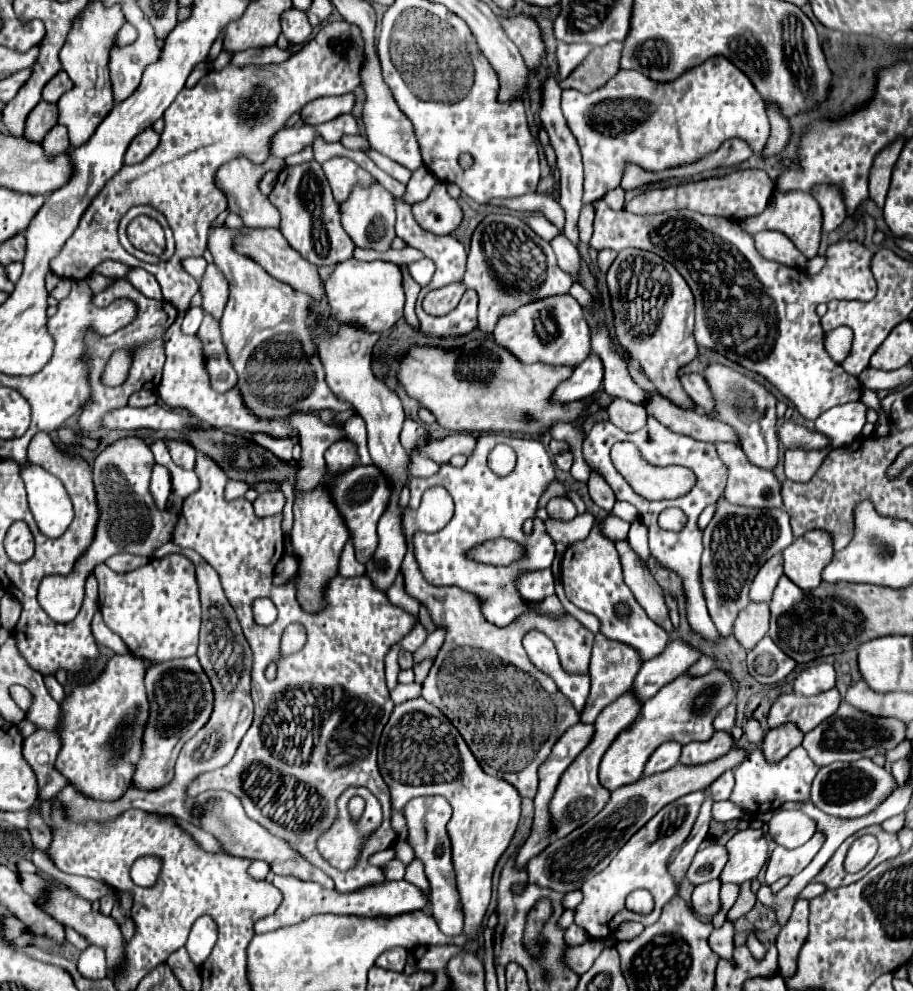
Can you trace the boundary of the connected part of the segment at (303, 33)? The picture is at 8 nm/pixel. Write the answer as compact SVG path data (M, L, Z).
M294 7L288 9L286 15L282 15L282 33L290 45L304 43L312 33L312 25L308 23L306 13L302 13Z

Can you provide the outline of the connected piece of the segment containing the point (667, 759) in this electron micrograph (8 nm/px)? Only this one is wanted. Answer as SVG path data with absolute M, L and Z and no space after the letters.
M670 741L670 743L662 743L662 747L658 747L650 761L646 763L646 769L644 769L644 775L654 775L654 773L660 773L660 771L666 771L670 767L674 767L680 759L680 749L682 745L676 743L676 741Z

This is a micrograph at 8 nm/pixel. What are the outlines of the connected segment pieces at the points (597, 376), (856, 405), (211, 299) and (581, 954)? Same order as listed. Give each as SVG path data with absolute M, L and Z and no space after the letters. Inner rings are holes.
M590 355L582 365L574 369L570 379L562 381L554 389L554 401L572 403L590 397L602 385L602 361L596 355Z
M862 401L846 403L842 407L832 407L824 411L814 422L818 433L826 435L834 447L852 445L866 423L866 405Z
M214 265L206 267L206 273L200 281L200 293L204 313L212 315L214 319L220 319L228 301L228 283L226 279L222 279L222 275L216 271Z
M612 937L610 943L608 941L586 941L582 945L576 947L568 947L568 951L564 953L564 965L570 967L574 973L582 975L584 971L588 971L588 967L594 963L594 959L602 953L604 947L614 945L616 939Z

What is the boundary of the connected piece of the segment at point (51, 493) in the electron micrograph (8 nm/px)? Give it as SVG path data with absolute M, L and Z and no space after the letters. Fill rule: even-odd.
M44 468L43 472L27 472L21 477L40 531L48 537L60 537L74 518L73 505L62 482Z

